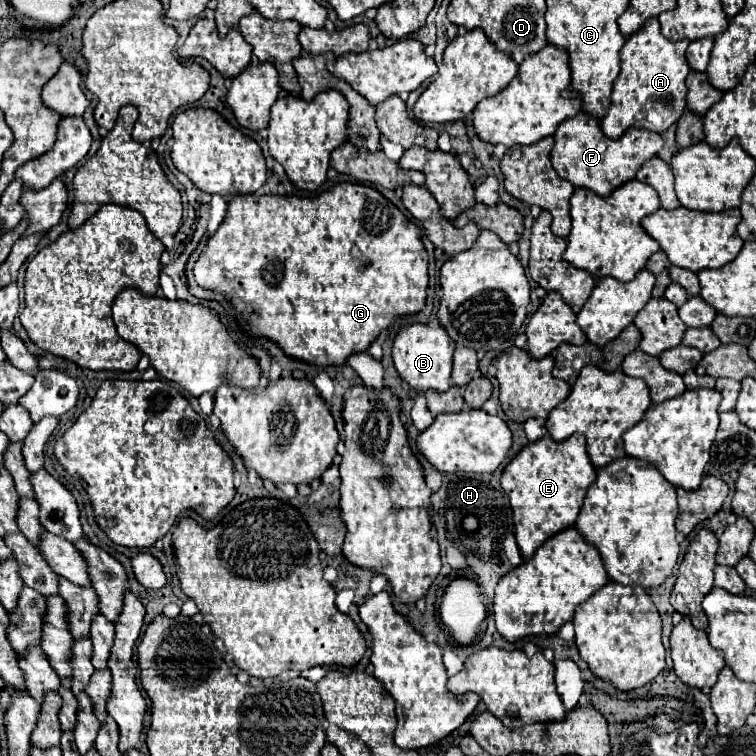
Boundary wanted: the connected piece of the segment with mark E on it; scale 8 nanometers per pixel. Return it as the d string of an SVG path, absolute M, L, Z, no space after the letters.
M546 434L524 446L508 462L500 482L514 510L514 534L524 560L528 560L546 538L576 524L584 494L594 480L596 468L590 464L586 438L582 434L572 434L564 442L556 442Z

